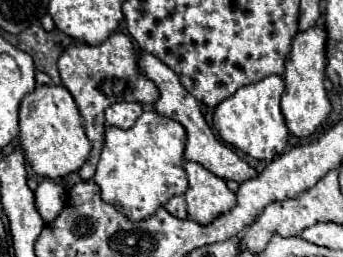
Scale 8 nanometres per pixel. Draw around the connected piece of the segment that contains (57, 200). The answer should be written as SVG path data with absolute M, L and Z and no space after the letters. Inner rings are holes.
M43 181L39 183L39 187L35 189L35 197L37 197L37 207L39 207L39 213L43 217L45 223L51 223L63 209L63 187L53 183L53 181Z

